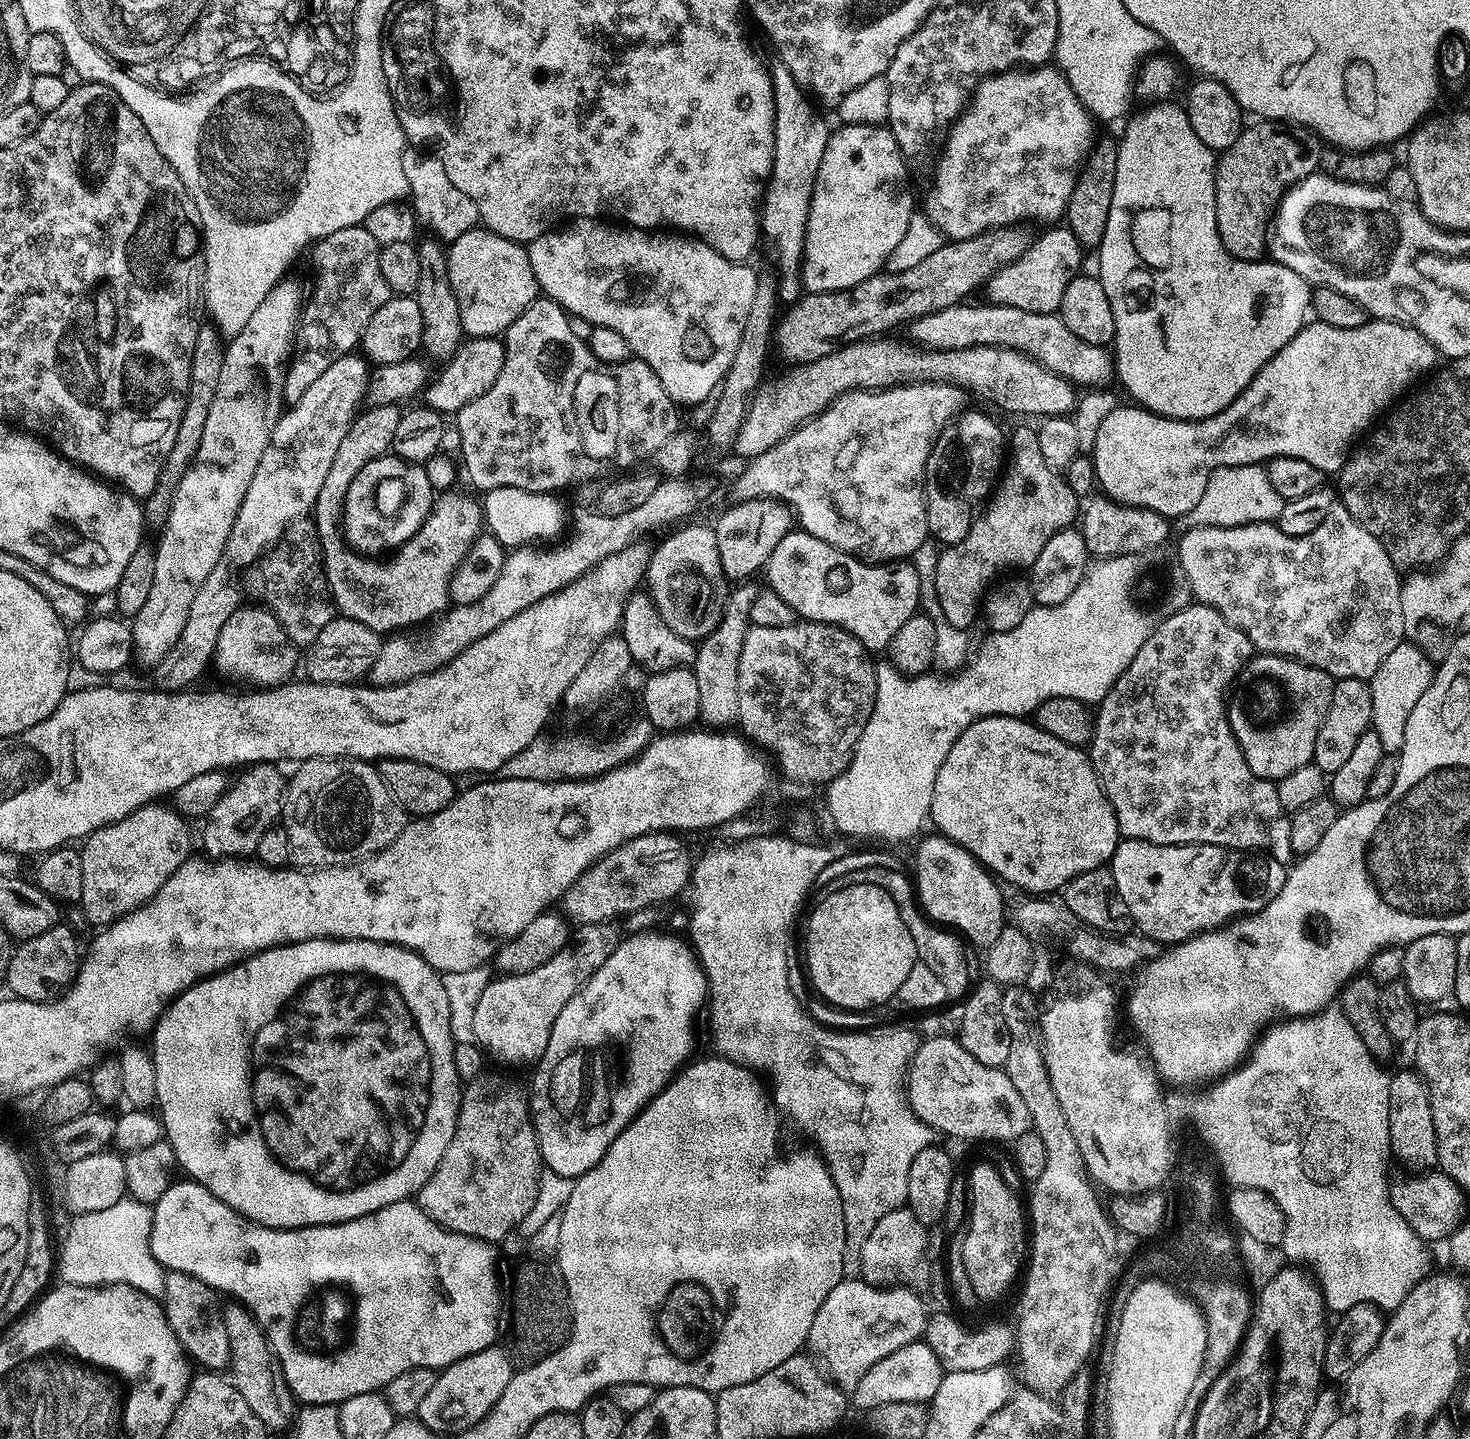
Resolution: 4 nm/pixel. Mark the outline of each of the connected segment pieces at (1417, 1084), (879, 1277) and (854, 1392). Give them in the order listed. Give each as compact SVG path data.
M1392 1072L1389 1082L1390 1146L1393 1157L1401 1160L1411 1171L1424 1174L1439 1165L1438 1146L1434 1134L1434 1114L1430 1110L1428 1088L1419 1072Z
M906 1206L886 1214L886 1218L880 1219L878 1226L870 1230L870 1238L866 1238L862 1246L859 1275L875 1288L923 1289L928 1283L928 1233L926 1225L918 1222L918 1218L914 1218L914 1214Z
M917 1342L902 1346L902 1350L894 1350L894 1354L886 1354L882 1362L874 1362L862 1378L858 1378L858 1386L851 1389L850 1400L862 1410L882 1406L888 1402L908 1402L927 1405L934 1398L938 1386L944 1380L946 1370L927 1342Z

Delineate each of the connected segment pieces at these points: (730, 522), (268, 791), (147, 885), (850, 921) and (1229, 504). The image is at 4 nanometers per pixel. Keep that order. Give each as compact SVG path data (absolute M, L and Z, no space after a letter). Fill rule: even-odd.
M765 498L762 500L741 500L733 503L732 508L728 508L714 523L714 531L716 533L716 541L718 542L718 558L722 562L722 570L724 575L732 582L744 582L756 571L763 569L768 563L770 554L774 554L774 546L778 546L778 542L782 542L782 538L786 538L788 532L793 531L794 516L790 508L782 500L773 498Z
M275 763L245 767L236 781L231 781L220 800L208 813L204 824L204 848L212 858L244 858L255 853L258 838L281 819L286 791L286 776Z
M153 802L144 808L134 810L126 818L104 828L94 830L84 837L79 853L82 860L82 894L79 907L84 907L84 916L96 926L107 926L115 920L121 920L125 914L140 908L193 855L192 836L188 833L189 821L176 812L172 806L163 808L163 803Z
M851 884L842 890L825 895L825 900L808 916L808 941L804 952L808 955L808 976L812 984L832 1004L840 1008L876 1008L899 993L910 970L914 970L916 947L898 906L886 890L873 884Z
M1258 464L1246 466L1223 465L1210 474L1198 506L1190 510L1187 523L1194 528L1233 528L1243 524L1267 524L1279 521L1283 498L1274 490L1268 477L1267 467Z

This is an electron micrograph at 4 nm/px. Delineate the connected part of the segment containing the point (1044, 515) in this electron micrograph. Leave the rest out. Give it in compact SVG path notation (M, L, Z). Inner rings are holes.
M1024 424L1018 425L1013 432L1010 432L1010 451L1006 456L1006 467L986 507L973 519L970 530L966 538L962 538L962 542L949 544L940 552L935 585L938 601L947 622L958 628L971 629L972 619L975 616L977 619L978 609L990 585L997 579L995 576L1003 568L1031 569L1038 554L1042 554L1042 546L1046 546L1046 542L1050 542L1050 538L1054 538L1054 534L1058 534L1063 528L1073 527L1077 520L1078 497L1074 494L1074 490L1070 490L1061 473L1050 470L1050 466L1046 466L1046 458L1038 446L1036 428L1032 426L1027 428Z

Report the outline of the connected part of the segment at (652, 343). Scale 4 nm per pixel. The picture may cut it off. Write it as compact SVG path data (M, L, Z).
M576 218L560 227L544 232L537 240L527 245L530 266L536 275L539 291L547 299L562 305L569 317L575 318L577 321L579 321L578 319L585 320L588 326L618 330L618 334L622 334L622 338L626 338L633 357L646 362L646 366L650 366L650 370L654 370L654 374L658 374L658 382L662 382L666 394L670 394L670 398L676 401L677 405L700 404L708 395L711 397L723 384L724 375L730 370L730 362L734 362L734 354L738 350L738 338L742 338L742 326L746 326L746 314L750 314L750 306L754 302L757 273L751 272L747 263L736 264L732 260L722 258L722 254L718 254L718 250L714 250L709 244L704 244L688 234L617 226L615 223L605 222L600 218Z

